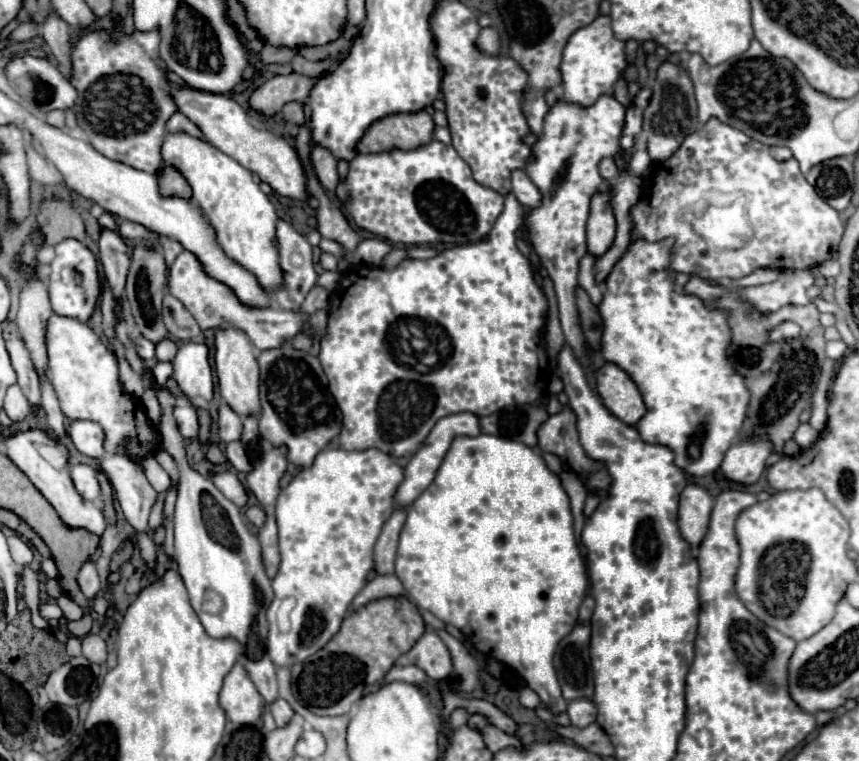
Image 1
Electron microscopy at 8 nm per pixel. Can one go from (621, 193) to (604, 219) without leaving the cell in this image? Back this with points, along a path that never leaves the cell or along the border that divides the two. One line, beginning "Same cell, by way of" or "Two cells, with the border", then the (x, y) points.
Two cells, with the border (597, 258), (600, 255), (606, 253), (606, 251), (612, 246), (617, 229), (614, 210), (612, 209), (611, 204), (611, 195), (608, 189)

